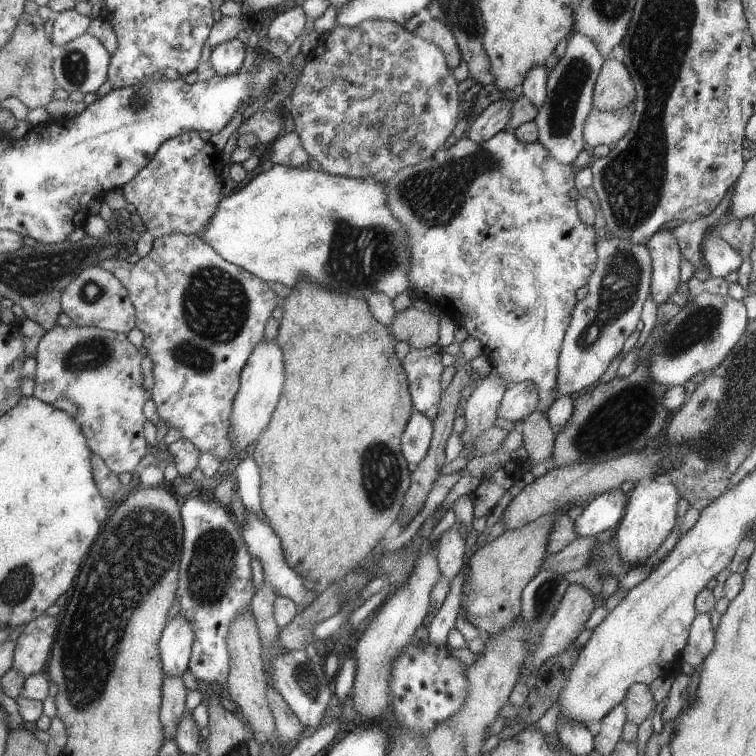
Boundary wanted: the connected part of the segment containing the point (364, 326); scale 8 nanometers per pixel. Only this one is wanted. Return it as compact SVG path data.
M309 280L299 281L291 290L291 294L285 298L285 326L283 326L283 334L281 334L281 330L277 333L279 340L276 338L276 342L281 342L281 344L285 342L285 344L297 346L297 348L283 348L283 358L285 358L283 362L287 364L284 378L287 380L287 384L284 382L282 386L283 400L279 400L279 408L275 408L275 416L270 416L265 430L259 434L253 446L252 455L257 463L260 476L258 490L260 507L264 518L281 540L282 553L286 563L305 581L327 585L343 578L349 571L355 570L360 564L363 564L377 542L394 531L399 511L402 510L402 502L411 484L409 470L407 470L408 462L405 462L406 457L402 455L401 451L402 432L412 415L410 392L407 392L408 380L404 368L401 368L401 364L393 352L393 344L391 344L387 330L373 318L366 301L355 300L349 295L340 295L321 287L317 288Z

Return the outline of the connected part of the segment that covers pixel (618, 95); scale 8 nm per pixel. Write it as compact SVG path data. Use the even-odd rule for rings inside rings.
M605 58L592 90L591 108L598 111L618 111L634 102L634 82L621 61Z

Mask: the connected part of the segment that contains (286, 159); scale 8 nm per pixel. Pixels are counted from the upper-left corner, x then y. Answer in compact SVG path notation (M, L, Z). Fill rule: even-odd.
M295 131L282 133L271 141L271 146L262 154L262 165L283 165L286 167L301 167L311 162L307 151L302 147L298 134Z

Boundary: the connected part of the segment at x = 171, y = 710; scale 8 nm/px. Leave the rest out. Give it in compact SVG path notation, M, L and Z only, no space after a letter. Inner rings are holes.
M164 676L162 680L161 714L159 714L162 732L166 734L162 744L176 733L180 716L185 712L185 695L186 689L183 687L181 676Z

